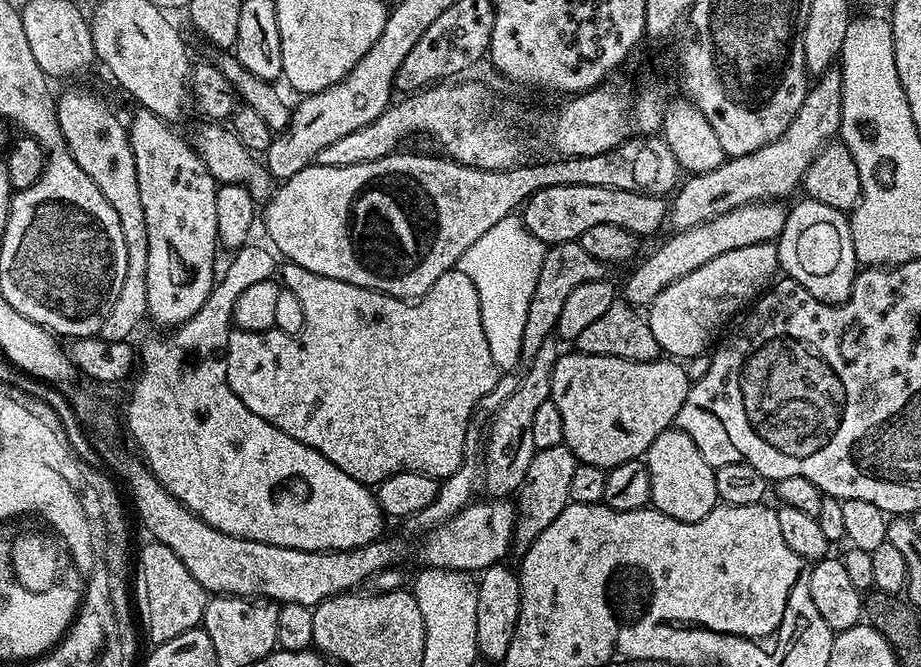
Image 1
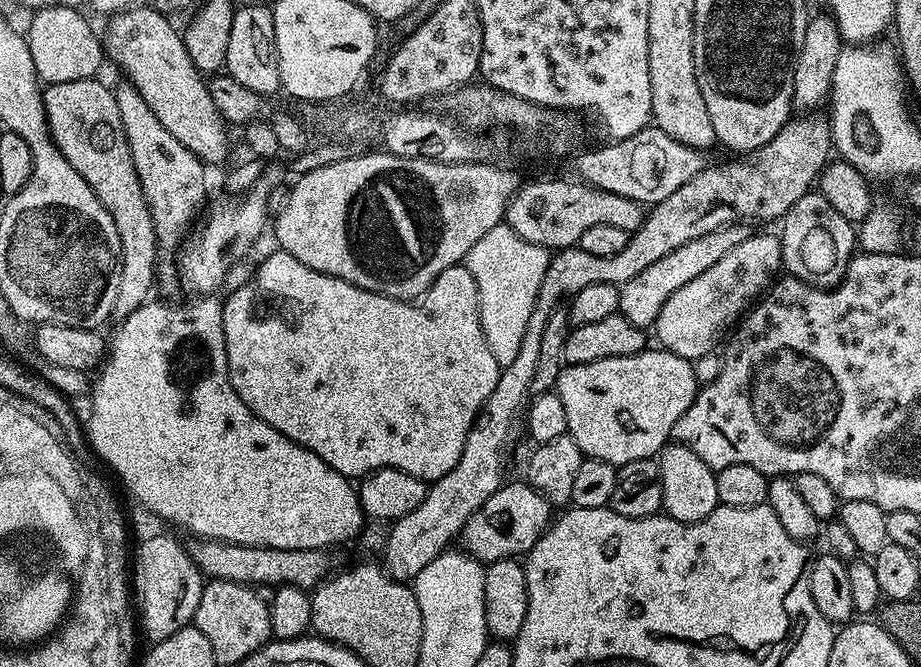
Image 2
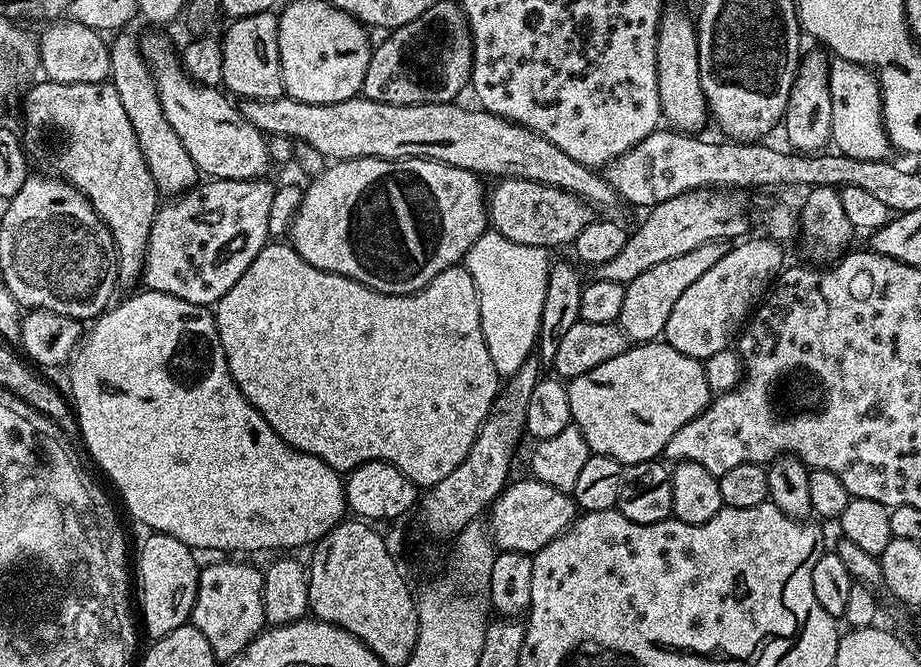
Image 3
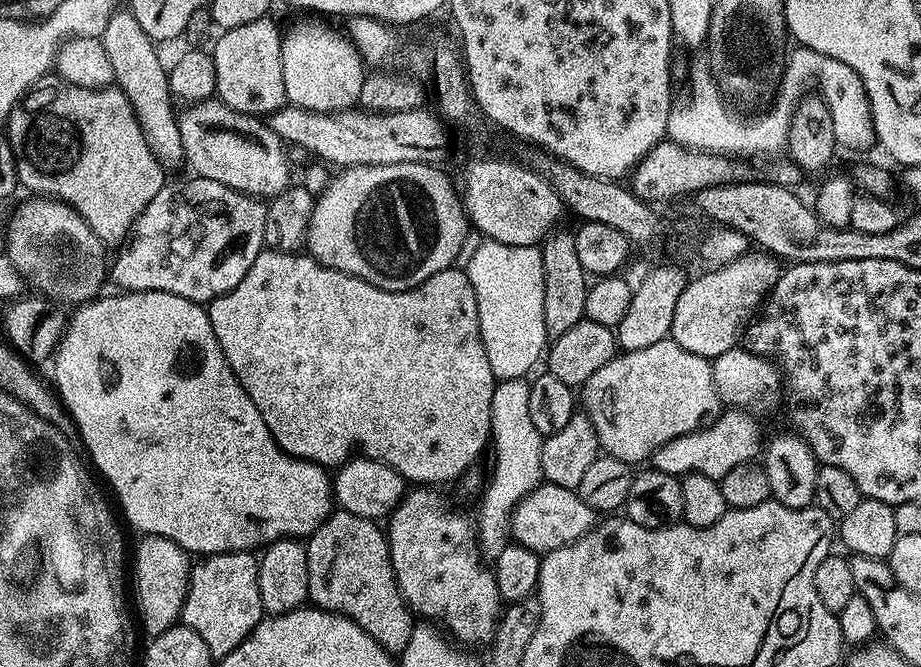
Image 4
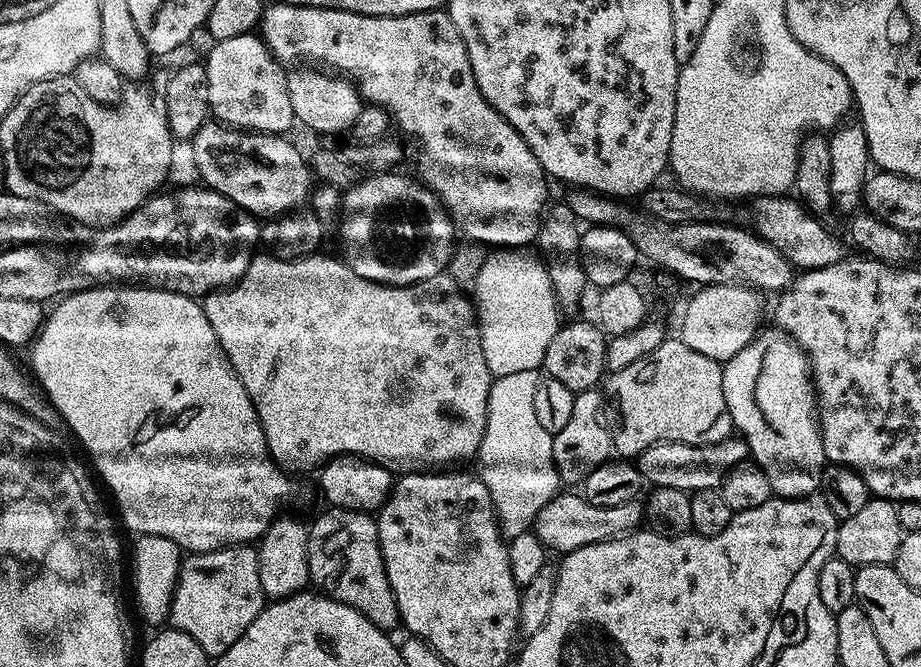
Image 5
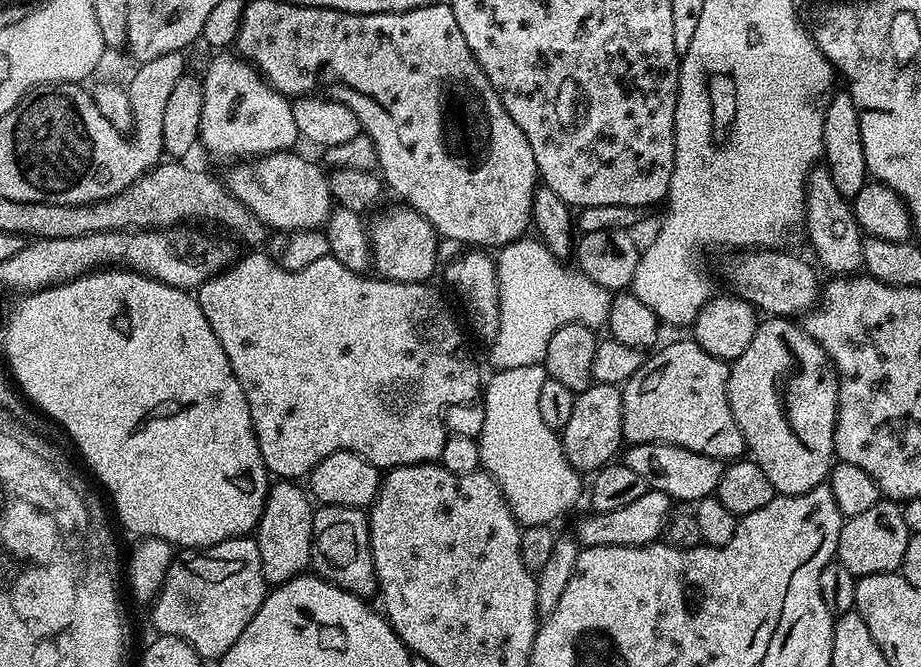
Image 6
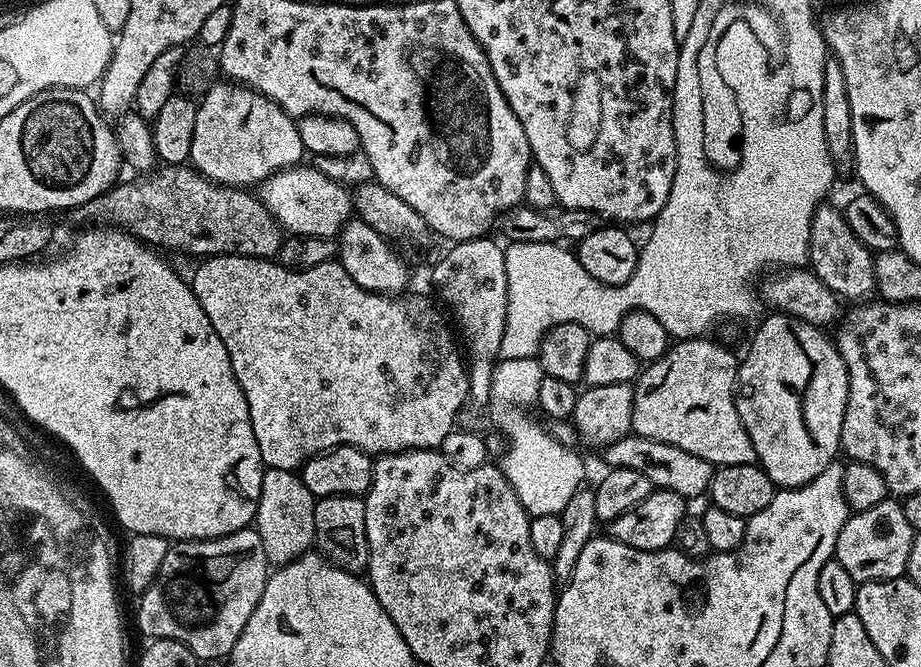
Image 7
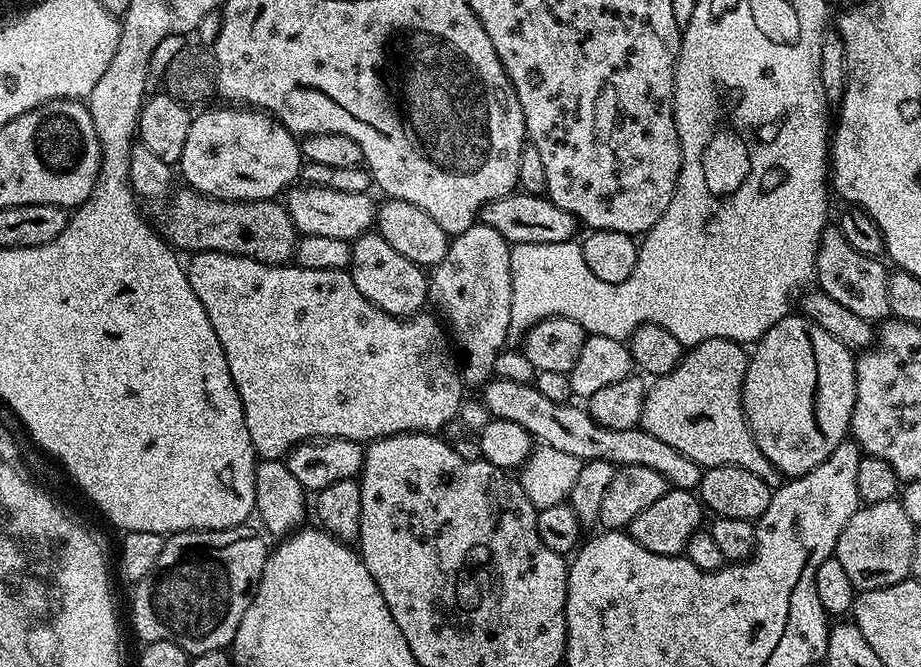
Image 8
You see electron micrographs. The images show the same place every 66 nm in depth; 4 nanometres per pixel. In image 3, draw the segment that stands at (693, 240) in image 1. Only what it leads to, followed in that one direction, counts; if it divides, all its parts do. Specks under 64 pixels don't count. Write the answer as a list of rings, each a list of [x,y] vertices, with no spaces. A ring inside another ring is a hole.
[[[720,242],[703,244],[686,254],[678,254],[678,258],[670,258],[670,262],[658,262],[658,266],[650,266],[643,274],[638,274],[630,283],[624,285],[622,310],[620,311],[619,326],[624,335],[633,343],[656,342],[664,335],[666,318],[670,318],[670,310],[674,310],[674,302],[682,298],[682,290],[687,290],[718,258],[726,251]]]

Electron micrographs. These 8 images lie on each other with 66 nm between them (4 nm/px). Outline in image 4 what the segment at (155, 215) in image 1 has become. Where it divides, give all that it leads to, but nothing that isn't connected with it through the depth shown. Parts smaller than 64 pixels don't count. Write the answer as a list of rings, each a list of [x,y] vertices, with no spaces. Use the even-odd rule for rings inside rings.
[[[127,10],[113,13],[99,40],[106,50],[106,58],[110,58],[110,67],[114,69],[115,87],[121,88],[126,94],[150,150],[165,166],[181,163],[184,151],[178,112],[172,109],[174,97],[168,88],[166,64],[160,61],[156,53],[157,45],[146,34],[146,30],[138,26],[138,18],[134,18],[134,14]]]

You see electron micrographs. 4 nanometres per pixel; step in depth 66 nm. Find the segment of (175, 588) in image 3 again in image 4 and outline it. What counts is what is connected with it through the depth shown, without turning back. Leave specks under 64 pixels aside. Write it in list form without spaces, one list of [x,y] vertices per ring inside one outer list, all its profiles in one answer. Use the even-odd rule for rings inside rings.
[[[144,534],[139,539],[136,544],[136,608],[140,611],[140,624],[144,627],[145,637],[151,638],[177,627],[182,606],[186,602],[193,561],[189,553],[182,546],[170,542],[170,538]]]

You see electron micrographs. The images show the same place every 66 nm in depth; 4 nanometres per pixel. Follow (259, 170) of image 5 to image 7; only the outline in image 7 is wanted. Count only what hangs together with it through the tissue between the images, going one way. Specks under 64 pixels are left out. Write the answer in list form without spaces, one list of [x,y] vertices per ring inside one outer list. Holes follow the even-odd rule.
[[[311,166],[284,168],[267,176],[258,186],[258,195],[281,229],[288,234],[293,232],[296,238],[335,237],[354,216],[349,189]]]

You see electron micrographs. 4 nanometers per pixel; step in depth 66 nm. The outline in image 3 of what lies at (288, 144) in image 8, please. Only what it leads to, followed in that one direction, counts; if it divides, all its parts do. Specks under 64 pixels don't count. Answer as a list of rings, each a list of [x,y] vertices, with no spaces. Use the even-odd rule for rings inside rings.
[[[277,13],[250,14],[231,21],[227,26],[229,28],[222,35],[223,87],[240,100],[273,100],[285,95],[278,54]]]

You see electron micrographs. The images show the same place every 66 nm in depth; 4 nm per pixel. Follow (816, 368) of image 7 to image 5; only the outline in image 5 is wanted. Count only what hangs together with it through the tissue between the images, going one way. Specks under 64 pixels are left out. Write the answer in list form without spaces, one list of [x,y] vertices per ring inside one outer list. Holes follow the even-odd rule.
[[[777,328],[763,329],[753,336],[745,348],[734,354],[734,358],[723,361],[722,398],[726,398],[727,419],[748,445],[751,459],[764,471],[766,478],[770,478],[773,493],[785,500],[813,495],[819,489],[826,461],[812,366],[798,342]]]

